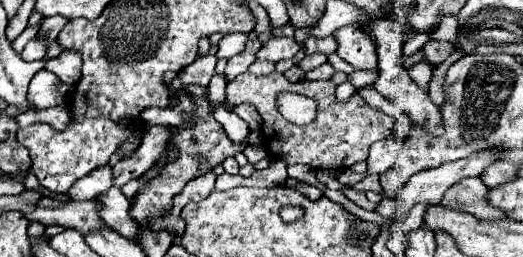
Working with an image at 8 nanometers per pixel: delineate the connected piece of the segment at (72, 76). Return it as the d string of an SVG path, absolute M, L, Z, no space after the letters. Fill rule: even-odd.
M73 50L64 51L60 58L45 60L45 68L56 74L62 82L74 85L81 77L82 57Z

